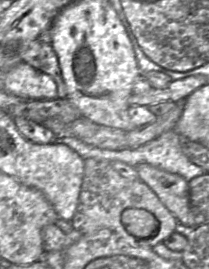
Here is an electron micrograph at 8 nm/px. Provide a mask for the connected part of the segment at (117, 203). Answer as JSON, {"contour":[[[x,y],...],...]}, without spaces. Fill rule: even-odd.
{"contour":[[[96,158],[84,160],[84,174],[78,205],[70,222],[72,227],[81,234],[94,233],[107,228],[117,233],[130,245],[149,249],[170,236],[178,223],[174,215],[142,180],[124,178],[111,167],[111,162]],[[128,208],[144,209],[152,213],[158,221],[156,232],[142,239],[130,235],[121,223],[121,215]]]}

